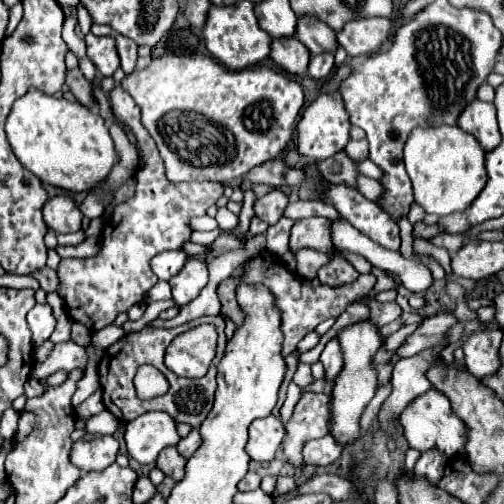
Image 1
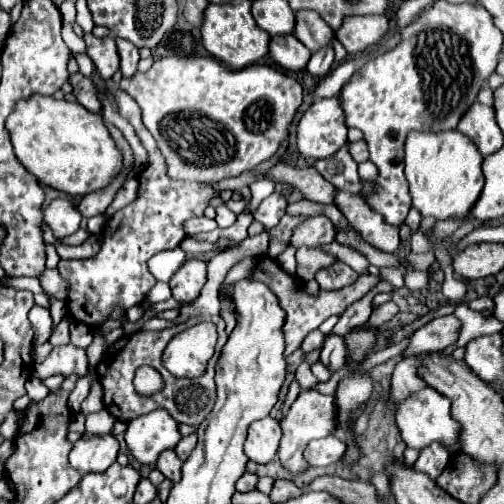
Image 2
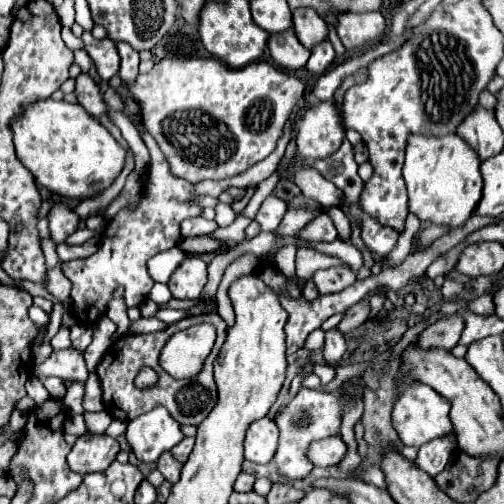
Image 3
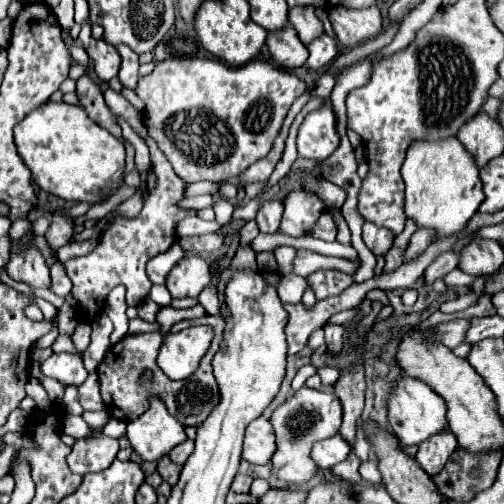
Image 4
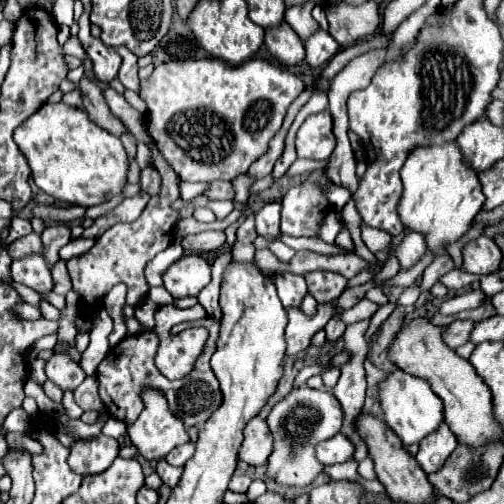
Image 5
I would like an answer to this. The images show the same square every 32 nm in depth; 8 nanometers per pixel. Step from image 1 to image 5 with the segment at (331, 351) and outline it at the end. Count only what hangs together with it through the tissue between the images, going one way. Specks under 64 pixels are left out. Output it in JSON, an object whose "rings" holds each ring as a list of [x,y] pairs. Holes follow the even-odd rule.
{"rings":[[[330,318],[330,322],[324,326],[326,340],[328,340],[328,342],[336,342],[336,340],[340,340],[340,336],[344,334],[344,330],[346,330],[346,324],[342,324],[342,322],[336,320],[336,318]]]}

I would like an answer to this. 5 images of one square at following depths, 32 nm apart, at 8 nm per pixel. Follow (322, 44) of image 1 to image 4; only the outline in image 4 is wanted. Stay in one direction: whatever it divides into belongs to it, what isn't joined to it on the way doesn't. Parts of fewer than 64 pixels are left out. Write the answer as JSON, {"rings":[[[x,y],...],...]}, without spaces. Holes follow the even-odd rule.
{"rings":[[[312,6],[292,8],[288,18],[290,18],[290,24],[294,26],[294,30],[304,46],[308,46],[312,40],[316,40],[316,36],[324,34],[324,26],[322,26],[320,18],[314,14]]]}

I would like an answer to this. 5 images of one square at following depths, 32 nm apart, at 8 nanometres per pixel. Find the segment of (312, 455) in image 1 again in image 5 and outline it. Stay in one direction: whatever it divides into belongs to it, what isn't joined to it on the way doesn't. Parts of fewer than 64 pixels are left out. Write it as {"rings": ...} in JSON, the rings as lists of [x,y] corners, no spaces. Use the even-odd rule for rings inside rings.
{"rings":[[[336,434],[336,436],[316,444],[316,458],[320,460],[322,466],[346,462],[352,454],[354,454],[354,444],[344,434]]]}

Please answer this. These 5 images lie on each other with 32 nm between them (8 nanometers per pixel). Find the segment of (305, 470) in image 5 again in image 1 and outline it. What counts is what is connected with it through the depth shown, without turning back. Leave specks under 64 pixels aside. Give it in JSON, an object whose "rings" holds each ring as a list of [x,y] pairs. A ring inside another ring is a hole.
{"rings":[[[304,392],[296,404],[294,416],[286,426],[286,438],[282,442],[282,452],[286,460],[294,466],[302,464],[302,448],[314,438],[328,434],[330,418],[330,394],[312,394]]]}

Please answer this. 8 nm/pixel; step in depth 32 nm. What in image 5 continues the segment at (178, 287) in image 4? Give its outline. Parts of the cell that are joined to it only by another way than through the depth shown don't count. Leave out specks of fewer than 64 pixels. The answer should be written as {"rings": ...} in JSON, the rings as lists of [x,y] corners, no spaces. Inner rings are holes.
{"rings":[[[182,256],[164,274],[164,288],[174,298],[198,296],[210,282],[210,264],[202,256]]]}

